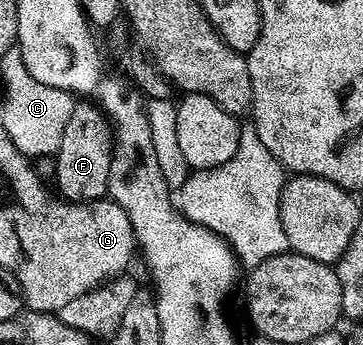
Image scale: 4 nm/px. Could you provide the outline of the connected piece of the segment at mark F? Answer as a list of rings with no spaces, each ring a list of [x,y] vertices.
[[[80,101],[69,110],[56,162],[57,192],[71,202],[89,202],[107,194],[108,169],[113,151],[113,132],[107,116],[91,102]]]

